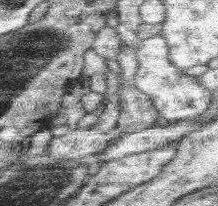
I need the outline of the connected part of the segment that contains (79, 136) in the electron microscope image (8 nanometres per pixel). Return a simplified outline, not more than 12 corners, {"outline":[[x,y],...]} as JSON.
{"outline":[[91,127],[53,137],[45,151],[56,159],[99,154],[119,138],[115,127]]}

